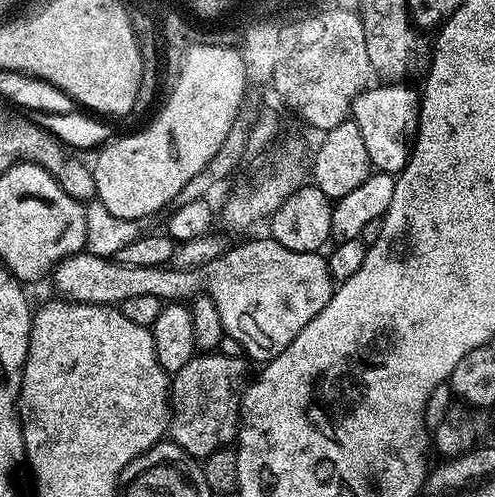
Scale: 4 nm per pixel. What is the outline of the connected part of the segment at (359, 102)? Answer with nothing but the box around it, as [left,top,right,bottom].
[351,85,419,175]

